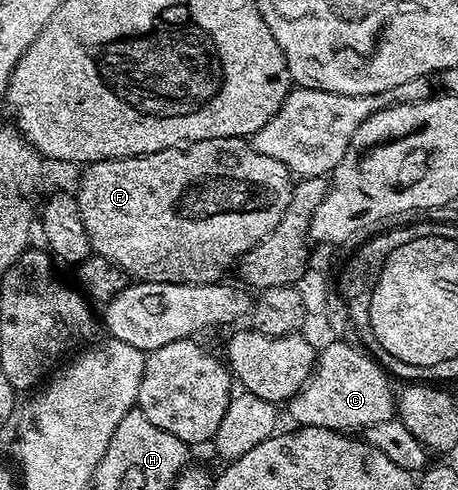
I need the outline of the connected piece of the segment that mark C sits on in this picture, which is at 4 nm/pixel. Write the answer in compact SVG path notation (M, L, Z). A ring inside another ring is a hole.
M334 338L317 353L310 381L288 401L290 416L295 425L303 428L337 428L344 433L395 419L396 388L390 385L389 379L387 369L370 352L357 343L345 344L342 338Z

